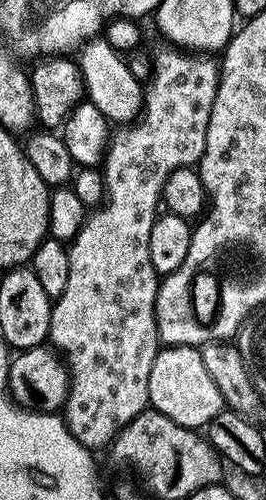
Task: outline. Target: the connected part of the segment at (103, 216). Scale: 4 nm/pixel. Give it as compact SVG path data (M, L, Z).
M162 44L158 51L153 51L153 74L145 83L145 102L142 106L140 117L121 128L115 129L112 134L112 141L107 145L106 157L101 163L100 169L102 179L106 181L106 196L101 206L91 209L85 215L82 227L75 235L68 246L68 285L64 287L62 295L53 299L50 308L50 337L49 345L62 355L67 370L70 372L70 391L66 397L64 417L66 427L84 444L91 452L98 452L98 449L109 447L124 427L127 426L136 416L140 416L142 410L150 406L148 396L148 375L152 372L152 360L156 360L160 349L158 341L158 329L156 328L156 296L158 295L158 284L160 275L152 268L152 256L148 256L148 239L152 236L152 224L160 213L160 203L164 184L172 172L176 172L182 166L191 168L197 167L204 156L204 144L208 140L208 124L212 120L212 106L216 104L218 92L218 80L220 75L220 62L217 57L206 52L183 52L170 44Z

